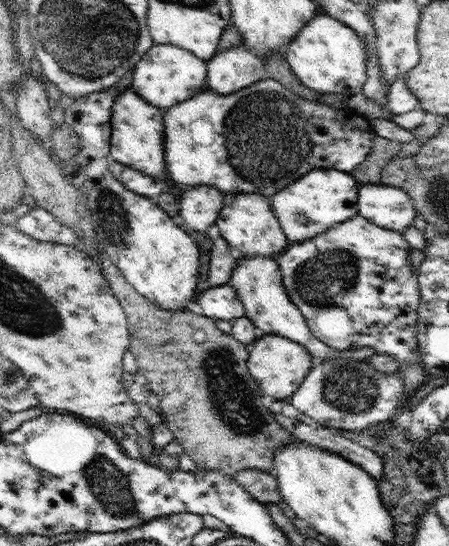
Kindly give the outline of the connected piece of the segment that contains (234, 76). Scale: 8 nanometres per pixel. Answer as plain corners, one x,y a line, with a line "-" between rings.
244,45
217,52
206,65
207,88
220,95
230,95
267,77
263,61

